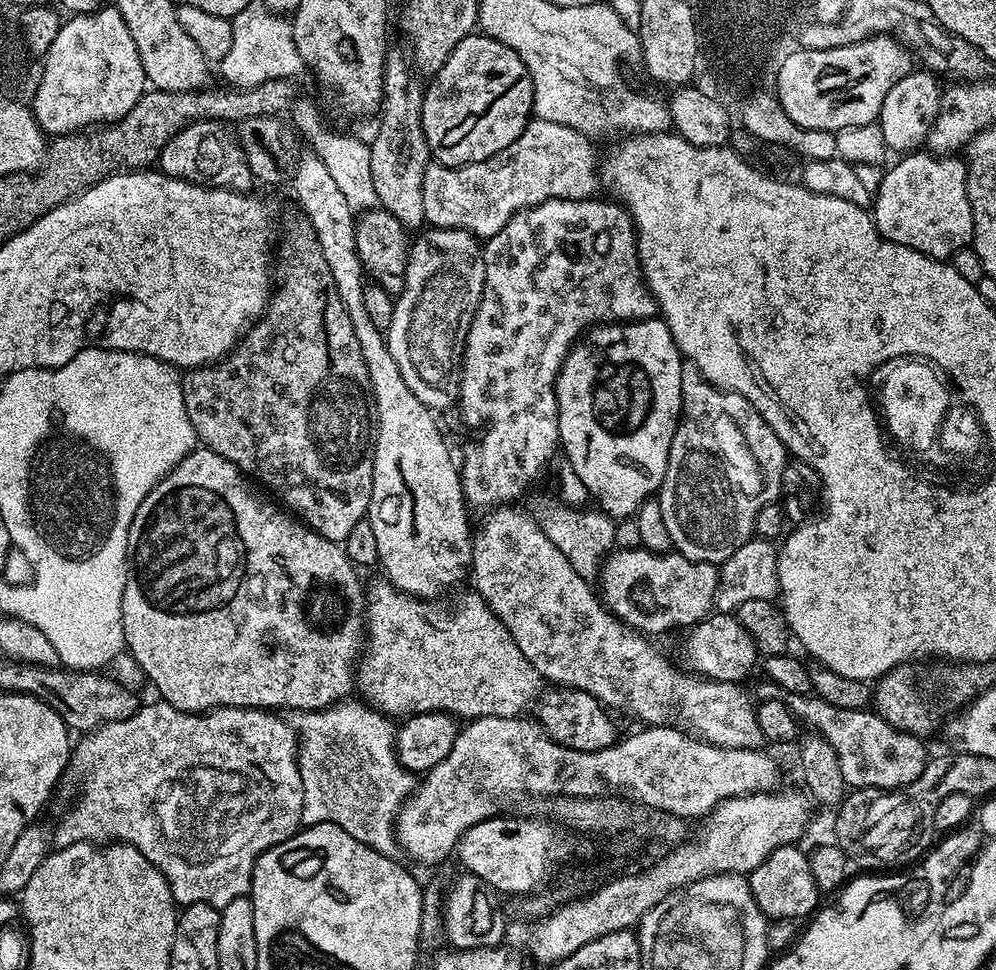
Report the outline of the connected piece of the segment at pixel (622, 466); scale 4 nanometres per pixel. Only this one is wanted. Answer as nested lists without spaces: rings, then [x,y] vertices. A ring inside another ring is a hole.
[[[632,322],[627,326],[616,326],[611,329],[612,336],[600,336],[596,340],[596,344],[584,344],[580,342],[573,347],[572,351],[568,354],[568,359],[564,361],[564,365],[560,368],[560,378],[556,382],[556,401],[558,402],[558,426],[560,427],[560,448],[563,451],[568,451],[567,467],[573,469],[581,482],[585,484],[585,490],[590,494],[591,499],[600,500],[598,504],[599,511],[604,512],[611,518],[628,518],[633,515],[635,509],[639,508],[641,503],[649,499],[650,494],[657,491],[660,483],[664,481],[664,466],[666,463],[666,454],[670,450],[670,442],[672,441],[672,430],[674,422],[680,419],[680,365],[682,357],[677,348],[673,345],[672,336],[666,331],[665,325],[660,322]]]

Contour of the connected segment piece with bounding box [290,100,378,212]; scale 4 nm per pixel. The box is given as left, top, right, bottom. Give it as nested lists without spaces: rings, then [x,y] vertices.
[[[298,100],[293,104],[290,112],[291,127],[305,137],[304,140],[307,143],[305,145],[326,166],[334,182],[337,183],[338,190],[345,195],[346,202],[350,203],[352,210],[354,212],[371,211],[377,207],[377,194],[374,191],[374,182],[370,173],[370,146],[354,136],[332,134],[329,126],[323,124],[319,110],[312,102],[304,104],[302,100]]]

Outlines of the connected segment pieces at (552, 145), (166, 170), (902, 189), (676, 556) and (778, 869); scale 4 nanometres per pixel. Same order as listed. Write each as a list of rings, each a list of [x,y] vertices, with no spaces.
[[[531,119],[527,128],[496,155],[482,162],[448,168],[443,164],[429,163],[422,178],[422,206],[424,218],[436,228],[460,228],[481,239],[488,239],[501,230],[502,226],[522,209],[530,208],[548,200],[587,200],[599,189],[598,156],[585,133],[576,128]]]
[[[193,120],[175,132],[158,153],[158,168],[166,176],[178,176],[181,180],[207,182],[214,188],[230,188],[233,192],[248,192],[253,187],[252,171],[246,162],[244,152],[235,139],[228,137],[227,123],[219,120]]]
[[[916,150],[904,154],[892,169],[888,168],[881,180],[881,185],[874,195],[870,215],[876,221],[876,228],[884,239],[918,250],[934,260],[947,261],[948,256],[966,249],[972,243],[974,218],[968,197],[968,166],[959,155],[934,156],[927,150]]]
[[[643,546],[639,548],[616,548],[604,558],[598,573],[598,592],[602,603],[612,615],[617,616],[623,624],[656,638],[659,632],[668,632],[671,628],[687,630],[700,620],[706,620],[714,612],[714,594],[720,581],[717,565],[701,560],[687,560],[675,550],[663,554],[652,552]]]
[[[796,844],[778,846],[774,854],[770,854],[753,872],[746,876],[750,890],[754,894],[754,902],[758,902],[758,910],[767,916],[769,921],[790,920],[803,921],[817,911],[821,903],[822,891],[816,885],[814,874],[811,873],[809,853]]]

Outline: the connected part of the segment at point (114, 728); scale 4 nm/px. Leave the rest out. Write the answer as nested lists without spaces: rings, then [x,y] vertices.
[[[163,702],[145,703],[134,715],[122,722],[110,722],[92,732],[83,733],[77,739],[80,740],[77,744],[75,741],[68,758],[68,768],[71,771],[80,772],[80,793],[77,794],[72,809],[60,820],[60,825],[56,828],[56,836],[54,832],[55,843],[61,848],[85,842],[119,842],[134,846],[164,875],[173,898],[180,906],[208,904],[212,908],[221,909],[230,902],[234,902],[234,898],[248,896],[252,891],[252,865],[267,848],[273,848],[275,845],[275,842],[270,840],[270,836],[278,836],[278,826],[274,824],[270,826],[270,822],[276,822],[278,810],[280,810],[278,802],[282,798],[280,784],[278,780],[272,778],[276,770],[264,770],[264,764],[262,764],[264,760],[256,760],[260,758],[256,754],[256,746],[268,748],[268,760],[266,760],[268,764],[284,764],[284,782],[296,784],[296,779],[300,777],[300,771],[296,765],[298,737],[287,719],[279,720],[276,716],[279,715],[275,711],[263,708],[213,708],[211,712],[183,712]]]

